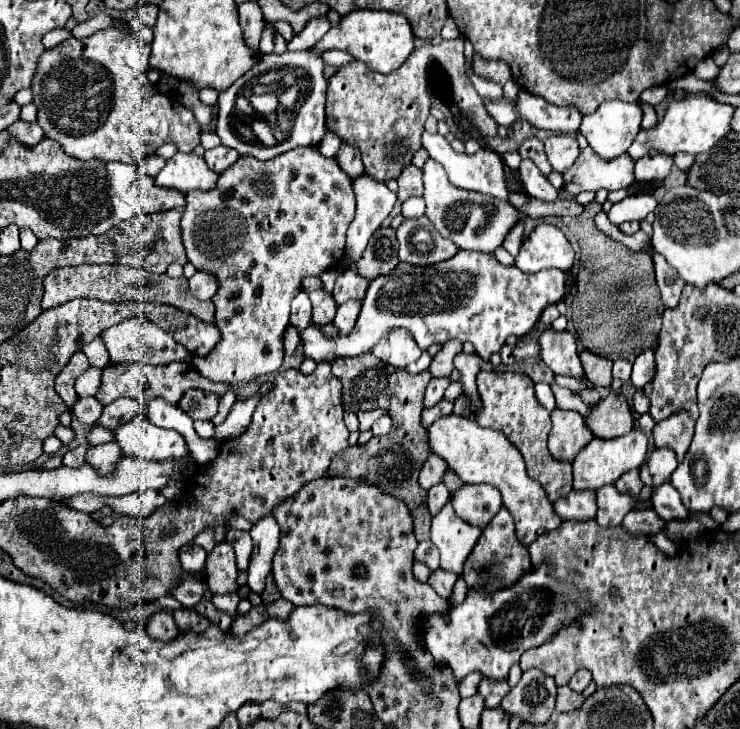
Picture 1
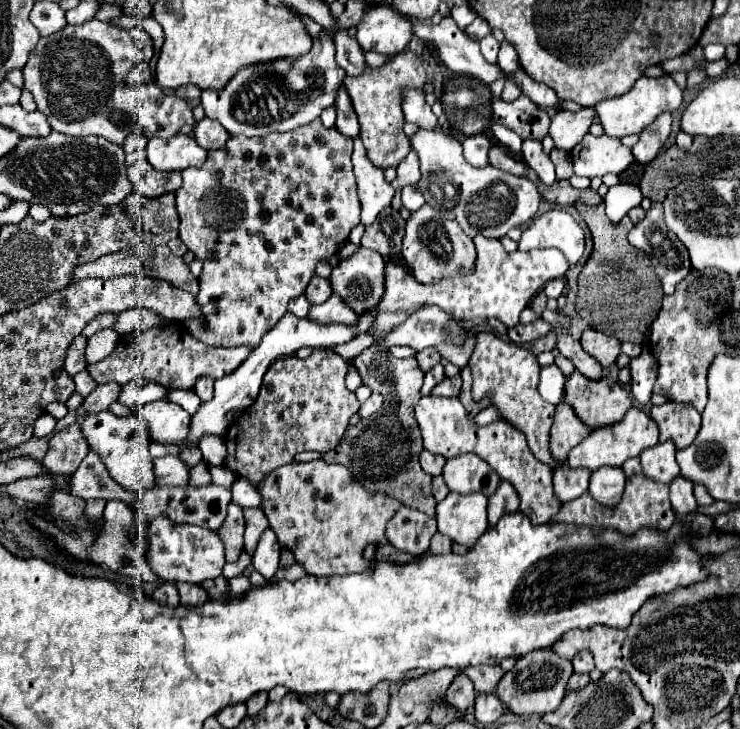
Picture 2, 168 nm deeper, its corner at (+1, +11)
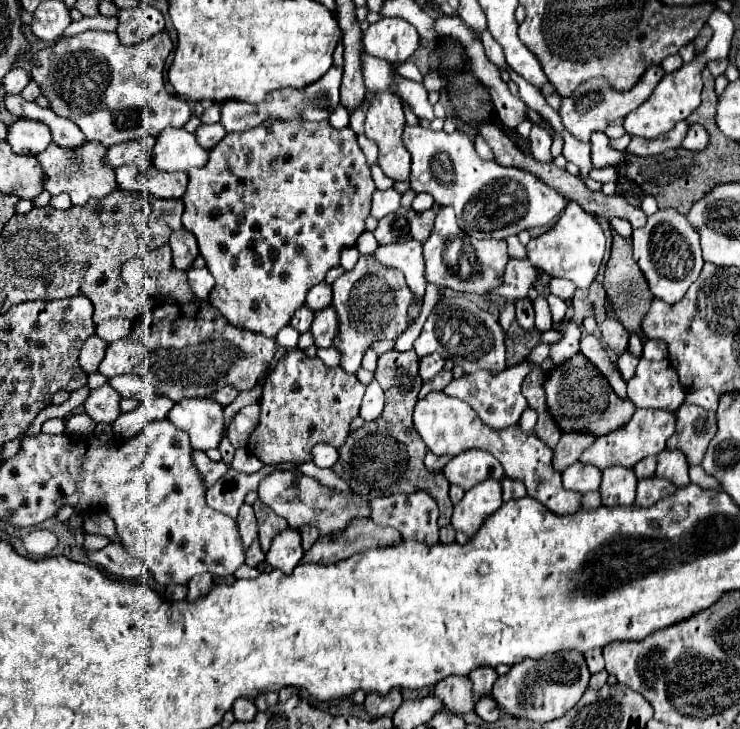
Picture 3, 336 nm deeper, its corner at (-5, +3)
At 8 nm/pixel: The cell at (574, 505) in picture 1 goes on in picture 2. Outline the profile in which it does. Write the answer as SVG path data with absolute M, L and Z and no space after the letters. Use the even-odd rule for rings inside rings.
M556 468L554 472L554 494L560 502L580 498L588 490L590 472L586 468Z

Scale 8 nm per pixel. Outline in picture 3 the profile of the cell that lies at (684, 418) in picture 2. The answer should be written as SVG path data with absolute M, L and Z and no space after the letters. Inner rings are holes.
M682 404L676 412L676 432L670 436L666 450L680 450L690 464L700 464L716 434L716 412L692 404Z

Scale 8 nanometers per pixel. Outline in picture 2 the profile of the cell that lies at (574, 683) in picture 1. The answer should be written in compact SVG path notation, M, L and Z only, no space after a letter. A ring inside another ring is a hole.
M578 652L574 658L572 658L572 664L574 664L574 672L576 674L590 674L594 670L594 660L592 660L592 654L590 652Z

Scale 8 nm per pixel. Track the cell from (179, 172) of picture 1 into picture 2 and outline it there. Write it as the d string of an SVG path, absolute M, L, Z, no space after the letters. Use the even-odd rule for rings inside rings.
M172 136L168 140L148 142L148 162L158 172L182 172L184 168L200 168L206 162L206 150L190 136Z

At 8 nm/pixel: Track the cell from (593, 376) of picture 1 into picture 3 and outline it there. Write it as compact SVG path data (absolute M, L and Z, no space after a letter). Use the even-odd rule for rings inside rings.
M606 318L602 324L600 324L600 334L602 334L602 340L606 342L606 346L614 352L614 354L620 354L628 348L628 330L614 318Z

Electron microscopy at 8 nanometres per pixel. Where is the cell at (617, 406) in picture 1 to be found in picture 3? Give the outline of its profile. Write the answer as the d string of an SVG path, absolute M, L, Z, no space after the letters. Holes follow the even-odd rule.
M576 352L572 358L546 374L544 394L548 412L562 432L588 432L594 436L610 434L622 428L636 410L630 400L622 400L616 396L608 380L582 352Z

